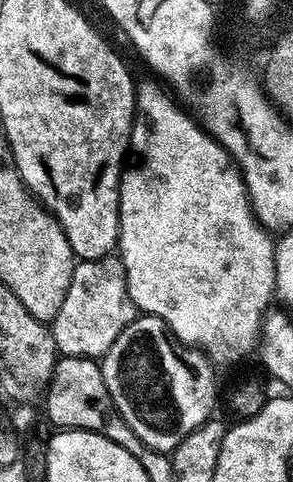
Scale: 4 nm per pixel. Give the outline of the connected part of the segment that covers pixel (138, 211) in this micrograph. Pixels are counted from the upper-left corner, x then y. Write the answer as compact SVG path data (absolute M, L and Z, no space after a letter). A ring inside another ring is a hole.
M155 77L139 79L136 82L136 121L132 123L132 140L130 143L130 164L125 165L120 176L120 241L118 257L126 268L126 284L130 300L134 300L141 315L152 314L160 318L172 331L173 335L185 346L195 346L208 355L213 364L221 362L232 366L240 362L248 353L255 351L260 334L260 319L269 309L276 293L276 273L274 272L274 242L269 231L263 229L252 213L252 204L248 201L248 190L244 187L244 177L236 169L235 162L216 139L207 134L204 127L179 105L177 99Z

